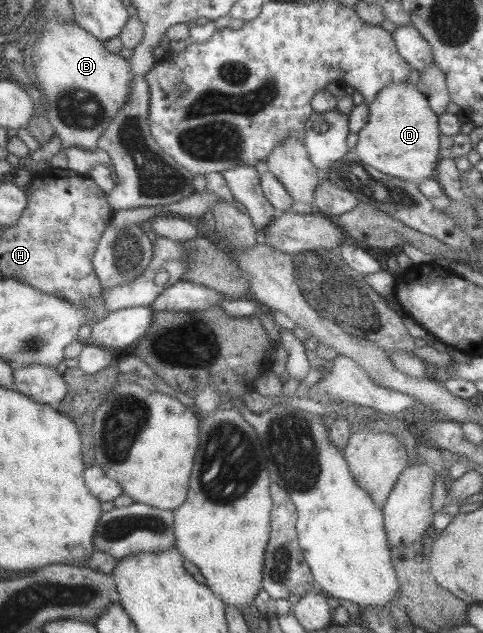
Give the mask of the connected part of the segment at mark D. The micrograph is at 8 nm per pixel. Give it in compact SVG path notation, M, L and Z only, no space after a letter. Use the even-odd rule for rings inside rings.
M407 81L391 83L380 90L368 103L369 116L366 125L358 131L358 141L353 150L361 165L368 165L386 176L414 183L435 176L440 159L438 154L440 131L437 115L429 108L427 99L417 86Z

